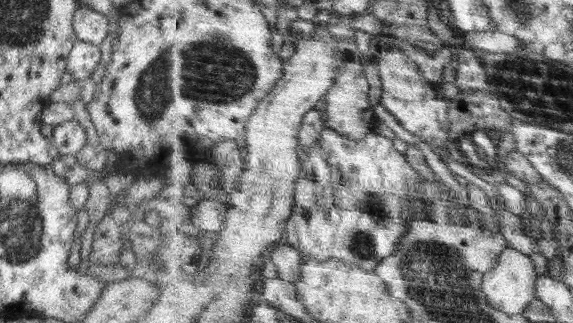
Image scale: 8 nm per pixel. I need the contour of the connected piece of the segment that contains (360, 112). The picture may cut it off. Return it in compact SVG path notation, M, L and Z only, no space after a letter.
M355 56L353 59L341 63L337 84L321 102L323 108L326 106L328 127L337 129L337 132L344 133L353 140L363 140L366 134L375 131L380 123L375 114L375 106L371 104L371 98L369 98L371 82L365 74L365 62L366 60L358 59Z

